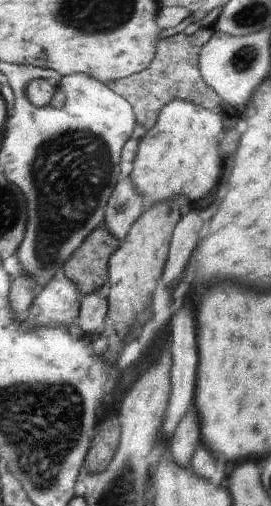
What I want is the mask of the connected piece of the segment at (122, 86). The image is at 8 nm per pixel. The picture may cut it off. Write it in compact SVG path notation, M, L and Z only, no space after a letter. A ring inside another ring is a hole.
M202 27L191 35L184 33L171 36L171 38L160 38L156 46L153 62L147 70L142 70L136 75L131 75L119 80L109 80L108 87L113 92L120 93L122 97L128 99L129 104L136 110L137 124L145 130L149 130L155 124L155 118L163 104L167 100L191 100L195 104L201 104L203 108L213 108L219 110L223 108L222 98L207 86L199 74L199 51L209 42L213 36L212 27Z

